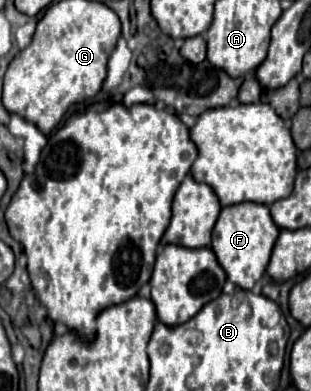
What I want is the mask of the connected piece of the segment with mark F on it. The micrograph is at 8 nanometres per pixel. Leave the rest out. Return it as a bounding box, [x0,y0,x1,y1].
[212,201,280,289]

